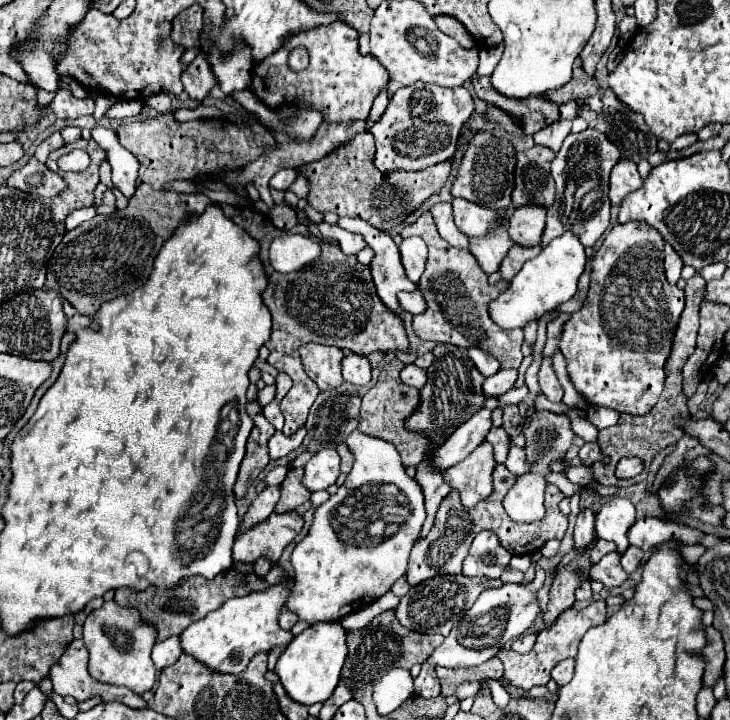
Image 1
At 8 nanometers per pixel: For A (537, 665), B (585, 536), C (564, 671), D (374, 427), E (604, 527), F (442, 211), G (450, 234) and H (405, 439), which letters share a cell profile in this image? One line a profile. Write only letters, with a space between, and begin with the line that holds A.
A
B
C
D H
E
F G

